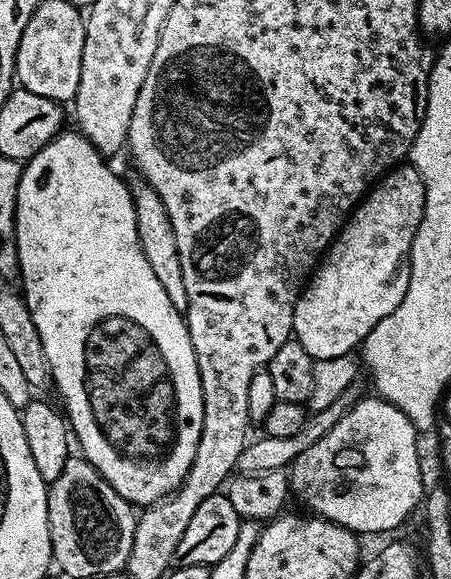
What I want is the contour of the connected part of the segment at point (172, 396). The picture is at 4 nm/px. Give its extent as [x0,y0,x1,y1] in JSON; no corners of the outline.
[16,130,204,506]

